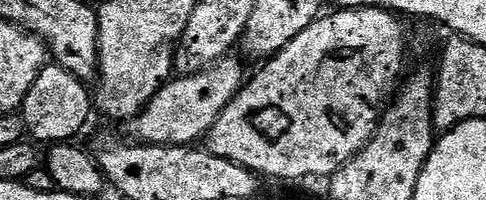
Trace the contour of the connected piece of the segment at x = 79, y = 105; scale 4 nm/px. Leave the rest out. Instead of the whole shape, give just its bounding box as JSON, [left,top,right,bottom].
[22,64,94,143]

